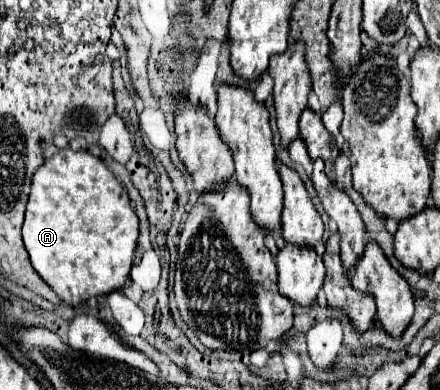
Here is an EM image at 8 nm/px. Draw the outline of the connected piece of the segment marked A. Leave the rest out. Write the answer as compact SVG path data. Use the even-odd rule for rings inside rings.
M65 147L35 171L23 221L23 243L33 269L49 287L53 287L61 301L81 305L89 297L121 291L131 273L137 237L139 219L129 203L129 195L103 159L91 155L89 151L73 151Z

